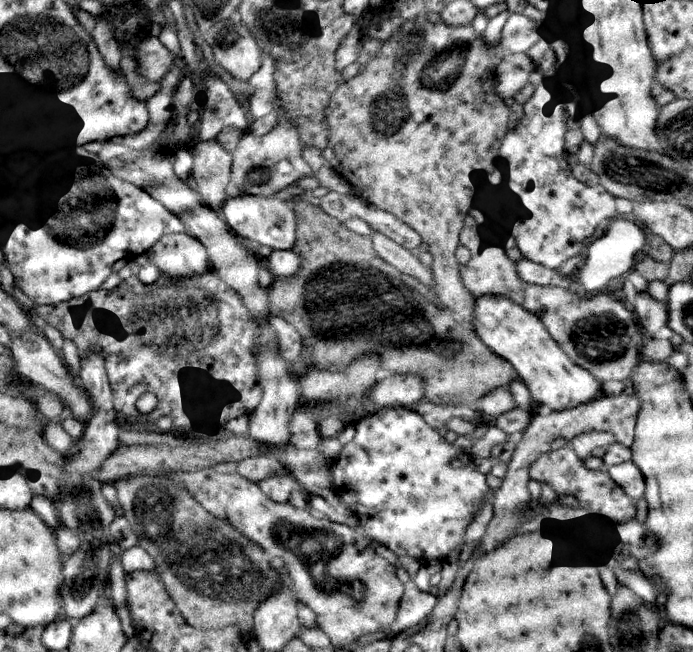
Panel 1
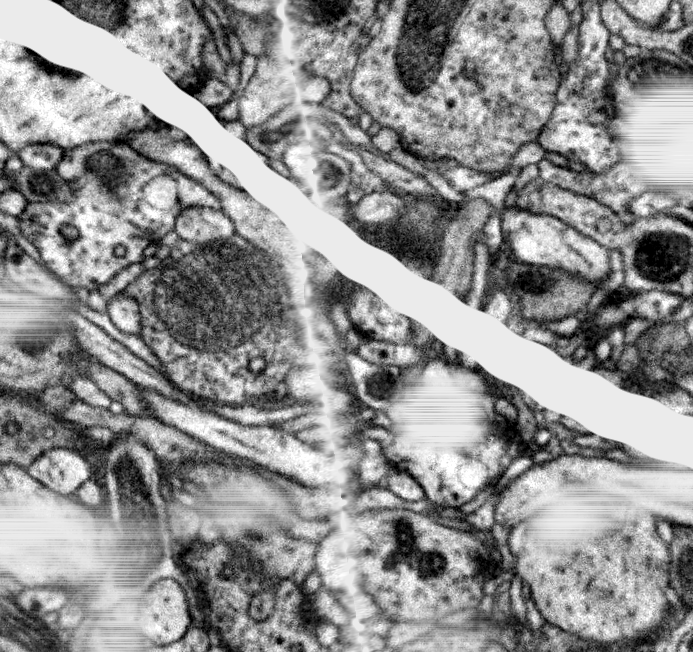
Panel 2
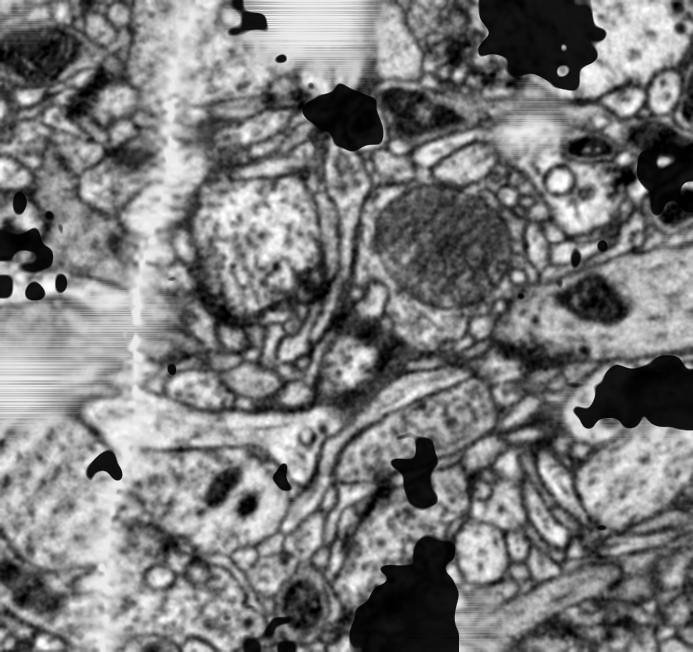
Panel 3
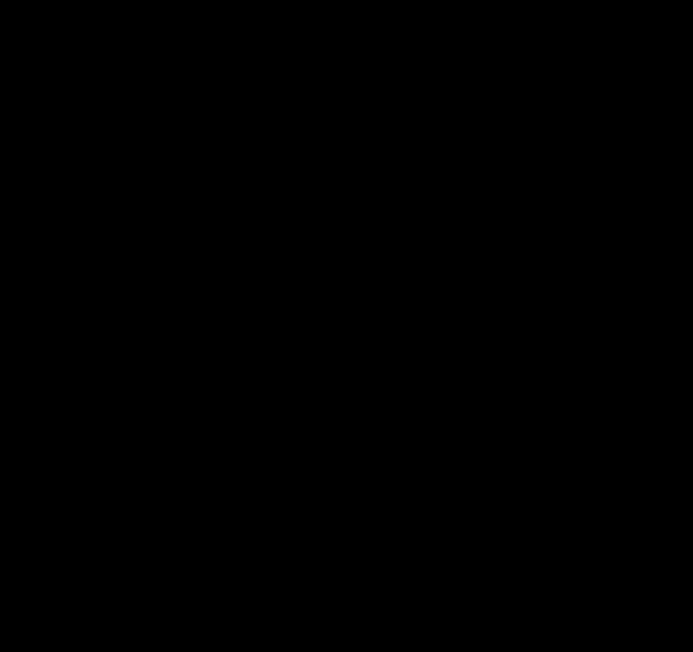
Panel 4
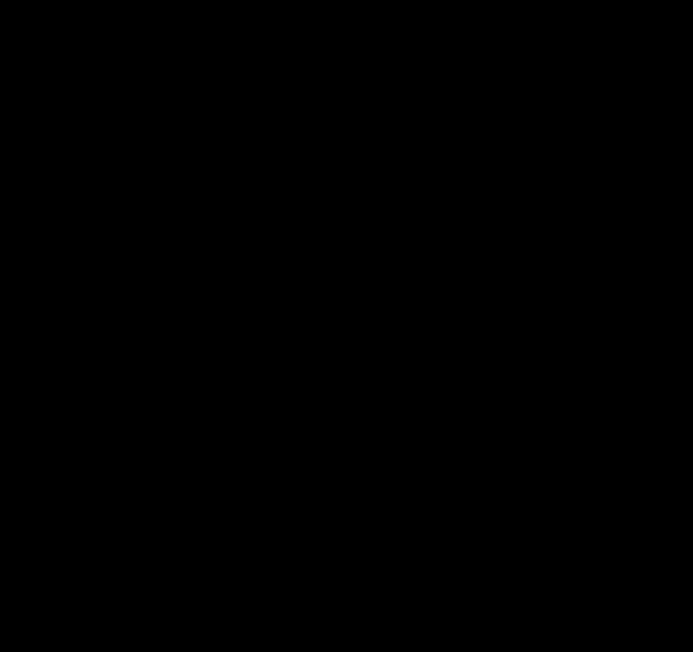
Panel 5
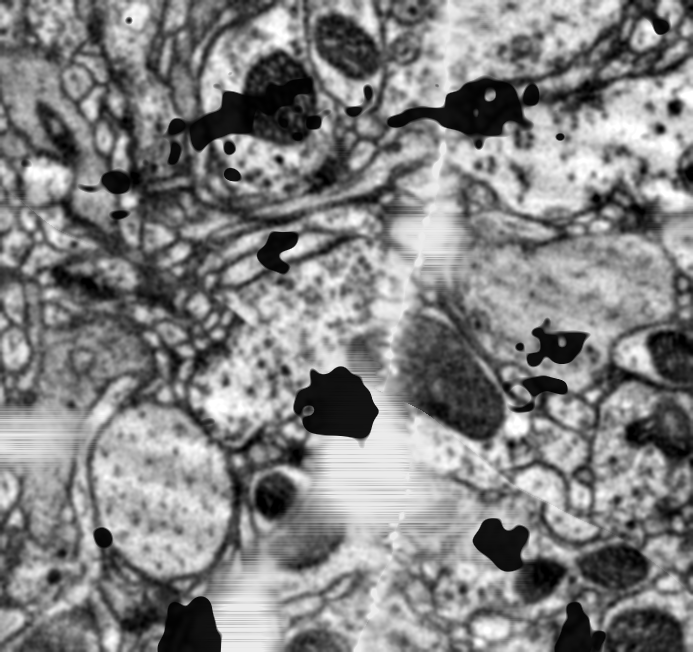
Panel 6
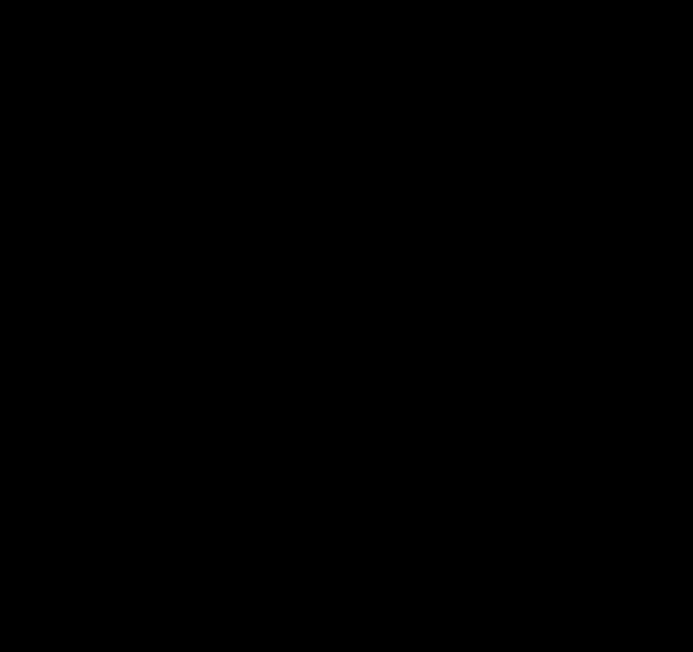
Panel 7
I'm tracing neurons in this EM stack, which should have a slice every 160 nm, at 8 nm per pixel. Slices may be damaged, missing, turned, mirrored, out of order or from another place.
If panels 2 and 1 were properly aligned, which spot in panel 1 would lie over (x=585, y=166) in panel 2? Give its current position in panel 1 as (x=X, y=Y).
(x=529, y=237)

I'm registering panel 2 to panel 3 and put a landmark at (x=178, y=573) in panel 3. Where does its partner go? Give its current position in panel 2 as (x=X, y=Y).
(x=470, y=643)

